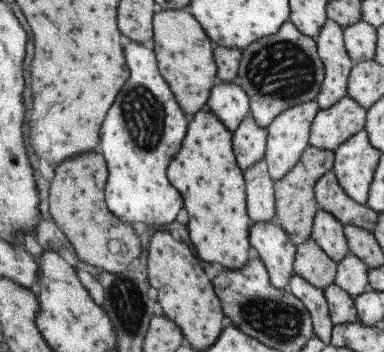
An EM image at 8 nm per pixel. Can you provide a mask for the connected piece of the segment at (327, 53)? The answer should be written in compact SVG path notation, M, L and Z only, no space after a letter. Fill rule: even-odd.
M325 19L314 41L324 68L315 99L319 109L326 109L346 95L346 80L353 62L344 47L342 28L332 20Z

